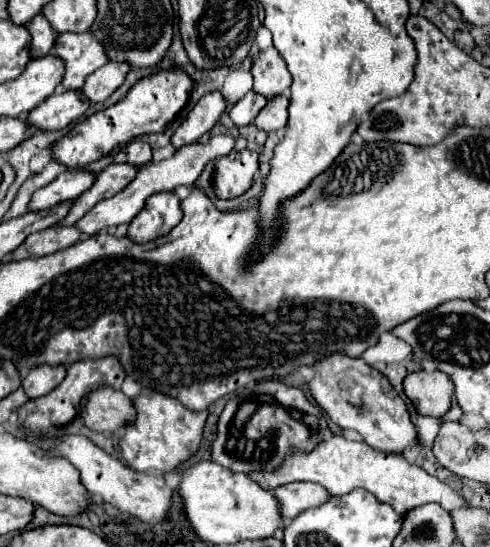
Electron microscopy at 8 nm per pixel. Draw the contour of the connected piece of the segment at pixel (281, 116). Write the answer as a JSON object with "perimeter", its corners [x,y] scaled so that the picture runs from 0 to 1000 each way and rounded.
{"perimeter":[[[565,176],[545,186],[545,194],[524,208],[520,230],[541,241],[561,241],[586,230],[586,194],[590,179],[586,176]]]}

